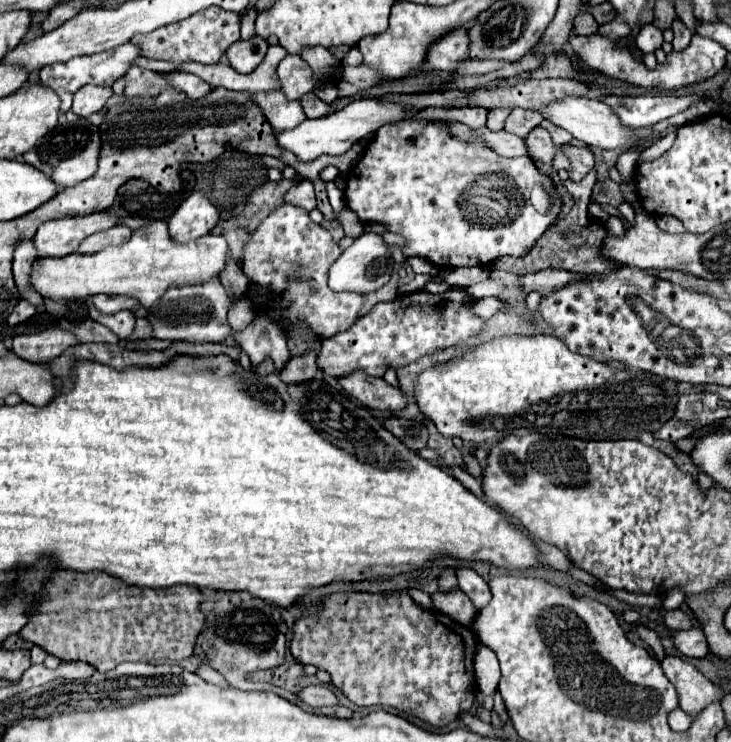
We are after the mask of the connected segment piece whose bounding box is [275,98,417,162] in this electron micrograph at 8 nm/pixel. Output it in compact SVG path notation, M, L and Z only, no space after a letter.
M359 98L353 100L351 104L347 104L345 108L329 114L329 116L321 116L321 118L307 118L305 122L301 122L299 126L279 132L277 144L289 152L293 152L299 160L315 160L321 154L343 154L347 152L359 138L369 136L371 132L377 132L379 126L383 124L393 124L399 122L401 118L407 118L409 114L415 114L417 110L405 110L399 104L381 104L373 98Z

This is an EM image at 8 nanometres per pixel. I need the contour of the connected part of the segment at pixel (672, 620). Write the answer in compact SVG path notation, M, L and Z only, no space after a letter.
M681 610L667 612L667 614L663 616L663 622L665 622L665 626L669 626L671 630L687 630L687 628L699 626L695 618L689 618L689 616L687 616L687 614L683 614Z

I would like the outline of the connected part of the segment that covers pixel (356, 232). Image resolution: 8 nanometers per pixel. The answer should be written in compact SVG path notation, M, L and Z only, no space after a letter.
M345 208L343 216L341 216L341 224L343 224L345 236L351 236L351 238L357 238L357 236L361 236L361 234L365 232L363 222L361 222L349 208Z

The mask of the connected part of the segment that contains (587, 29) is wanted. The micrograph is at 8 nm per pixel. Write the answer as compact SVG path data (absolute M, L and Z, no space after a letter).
M579 12L577 16L575 16L575 22L573 22L573 32L575 34L579 34L579 36L591 36L591 34L595 34L597 32L597 22L595 22L595 18L589 14L589 12Z

